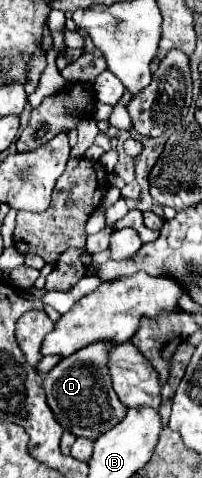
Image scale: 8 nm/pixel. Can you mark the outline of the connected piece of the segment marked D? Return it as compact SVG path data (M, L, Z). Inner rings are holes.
M99 342L89 344L87 348L77 350L75 354L61 358L43 378L47 404L53 408L53 414L57 422L69 430L73 436L95 440L97 436L111 430L115 424L119 424L127 412L127 408L115 398L115 390L109 376L109 350L115 346L115 342Z

